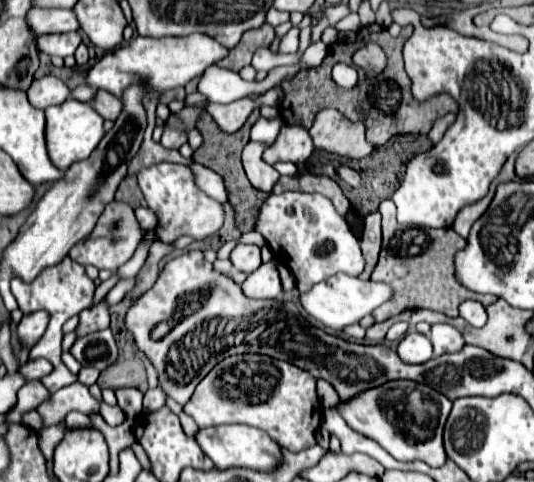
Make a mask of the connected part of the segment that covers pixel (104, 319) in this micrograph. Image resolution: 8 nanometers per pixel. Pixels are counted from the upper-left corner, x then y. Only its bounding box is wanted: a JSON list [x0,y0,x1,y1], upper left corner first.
[78,301,110,337]

